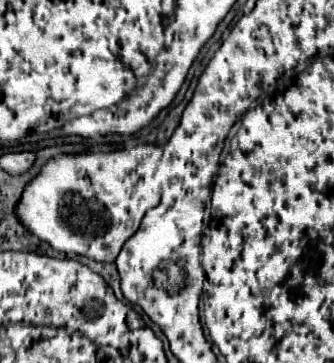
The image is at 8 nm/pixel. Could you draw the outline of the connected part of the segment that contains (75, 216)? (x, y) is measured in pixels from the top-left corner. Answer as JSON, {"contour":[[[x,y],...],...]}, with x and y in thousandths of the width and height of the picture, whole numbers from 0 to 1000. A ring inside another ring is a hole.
{"contour":[[[479,397],[377,402],[341,419],[257,413],[240,424],[156,430],[126,452],[126,468],[72,512],[60,562],[48,562],[48,601],[108,656],[144,667],[174,694],[263,705],[293,722],[341,722],[371,667],[413,634],[437,579],[473,567],[479,556],[479,507],[461,490],[479,430]]]}

